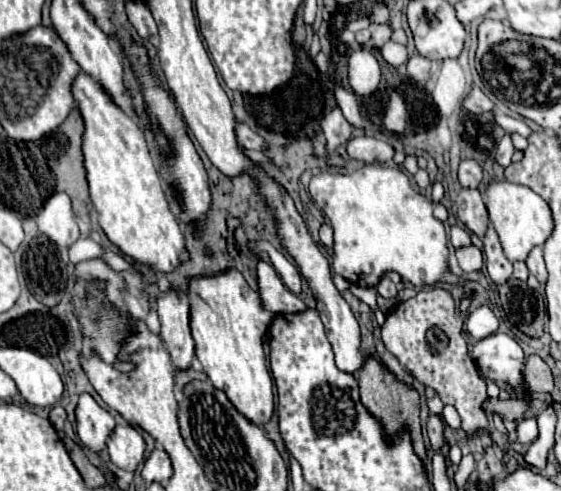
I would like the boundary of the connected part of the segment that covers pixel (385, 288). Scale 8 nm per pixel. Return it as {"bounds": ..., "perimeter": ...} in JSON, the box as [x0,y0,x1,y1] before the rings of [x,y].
{"bounds":[376,276,397,298],"perimeter":[[[386,276],[380,280],[380,284],[376,286],[376,290],[378,290],[378,294],[384,296],[384,298],[394,298],[394,296],[397,295],[396,284],[394,284],[390,278],[386,278]]]}

